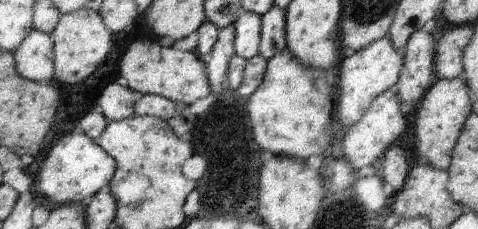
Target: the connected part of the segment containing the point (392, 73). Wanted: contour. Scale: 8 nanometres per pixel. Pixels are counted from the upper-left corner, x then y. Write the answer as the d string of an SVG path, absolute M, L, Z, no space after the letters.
M389 35L373 42L369 47L355 51L349 58L345 58L339 69L341 95L338 115L341 125L348 129L361 123L361 118L365 116L365 112L368 112L369 108L372 108L377 96L381 96L385 90L396 87L404 67L405 58L401 52L397 52Z

